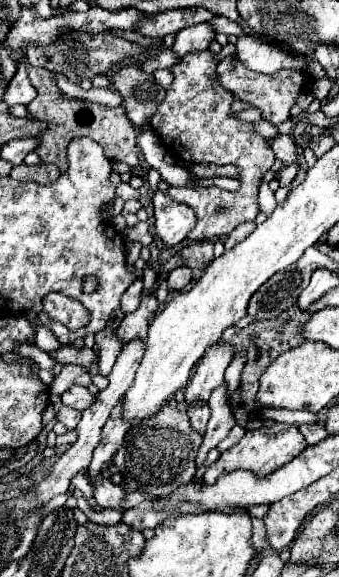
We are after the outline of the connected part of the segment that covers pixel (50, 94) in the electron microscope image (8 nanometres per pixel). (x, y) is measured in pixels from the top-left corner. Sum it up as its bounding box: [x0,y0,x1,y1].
[25,59,139,173]

